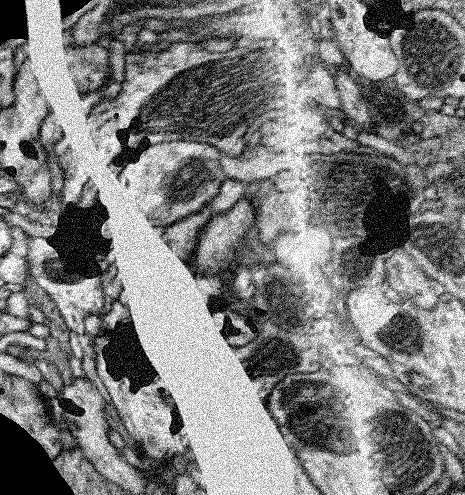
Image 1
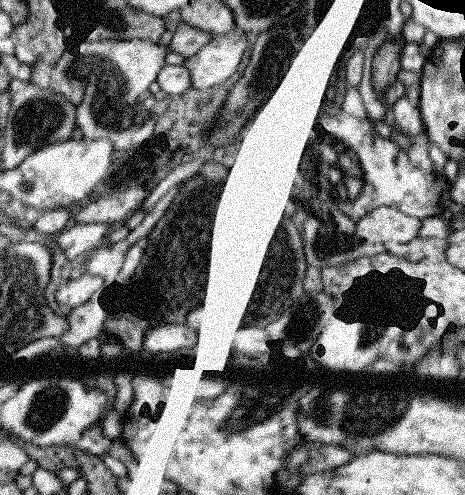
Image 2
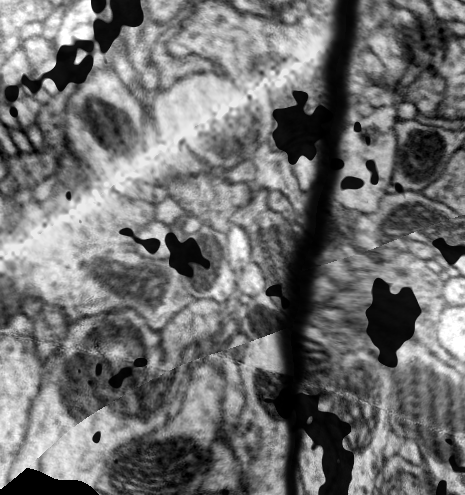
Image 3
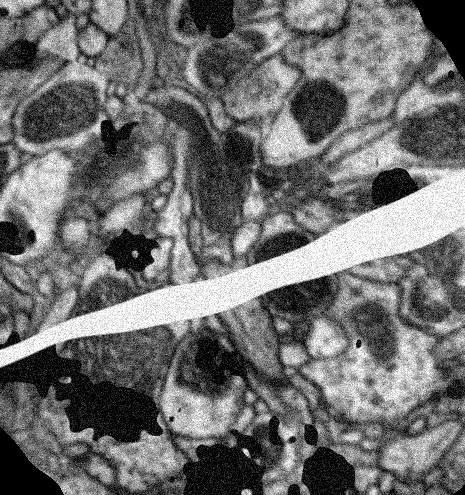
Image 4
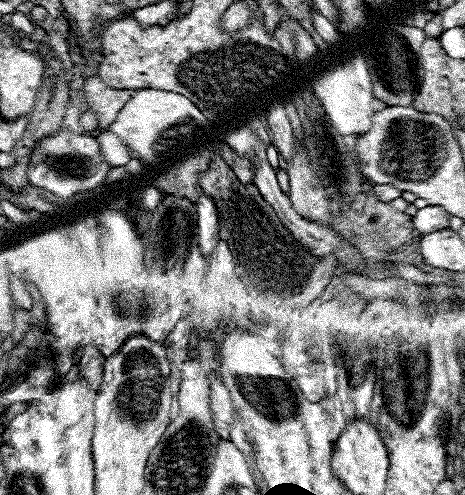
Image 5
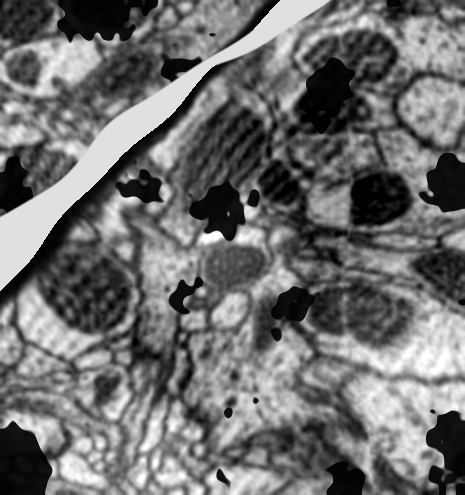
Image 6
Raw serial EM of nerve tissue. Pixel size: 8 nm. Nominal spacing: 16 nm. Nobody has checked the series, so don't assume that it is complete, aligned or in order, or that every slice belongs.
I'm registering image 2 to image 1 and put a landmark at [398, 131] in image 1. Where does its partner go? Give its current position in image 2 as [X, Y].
[165, 163]

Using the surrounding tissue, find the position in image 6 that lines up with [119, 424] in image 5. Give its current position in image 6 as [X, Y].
[410, 342]

